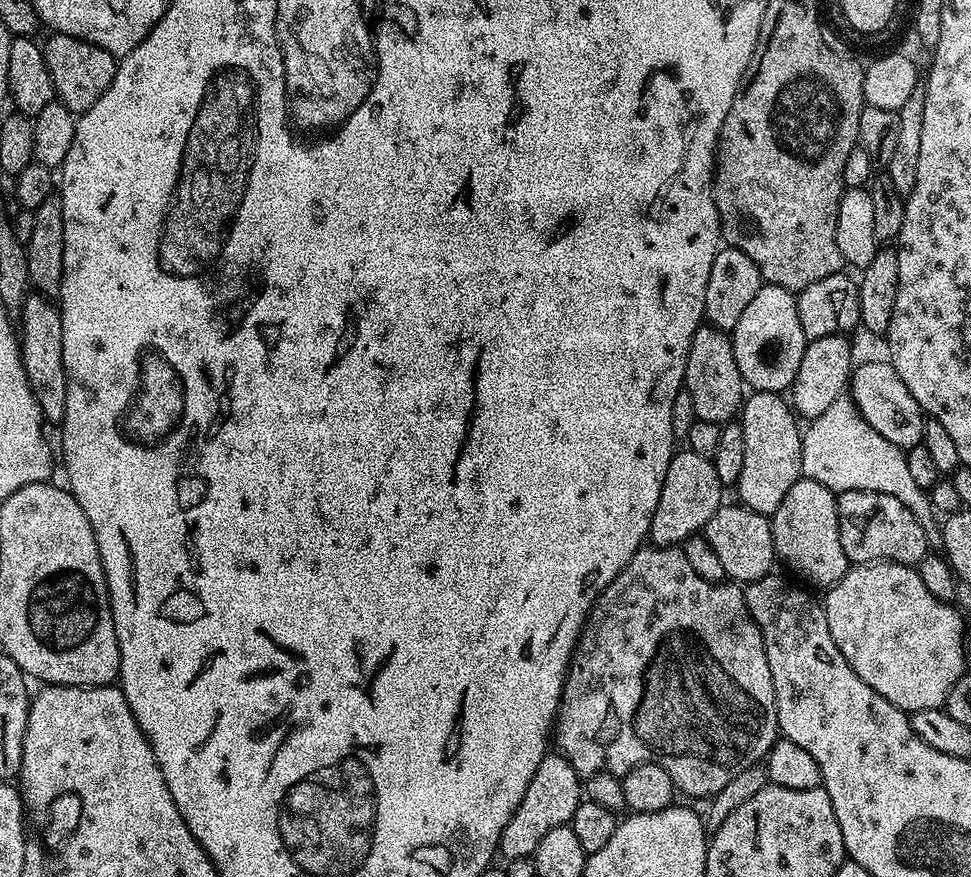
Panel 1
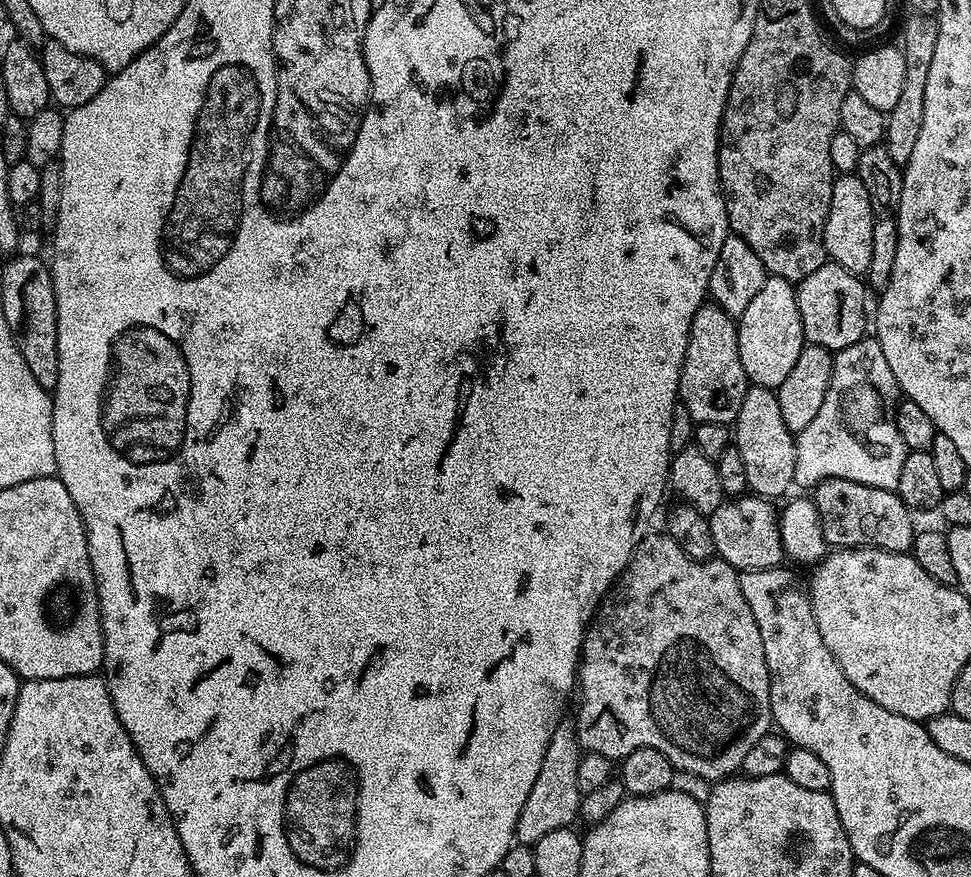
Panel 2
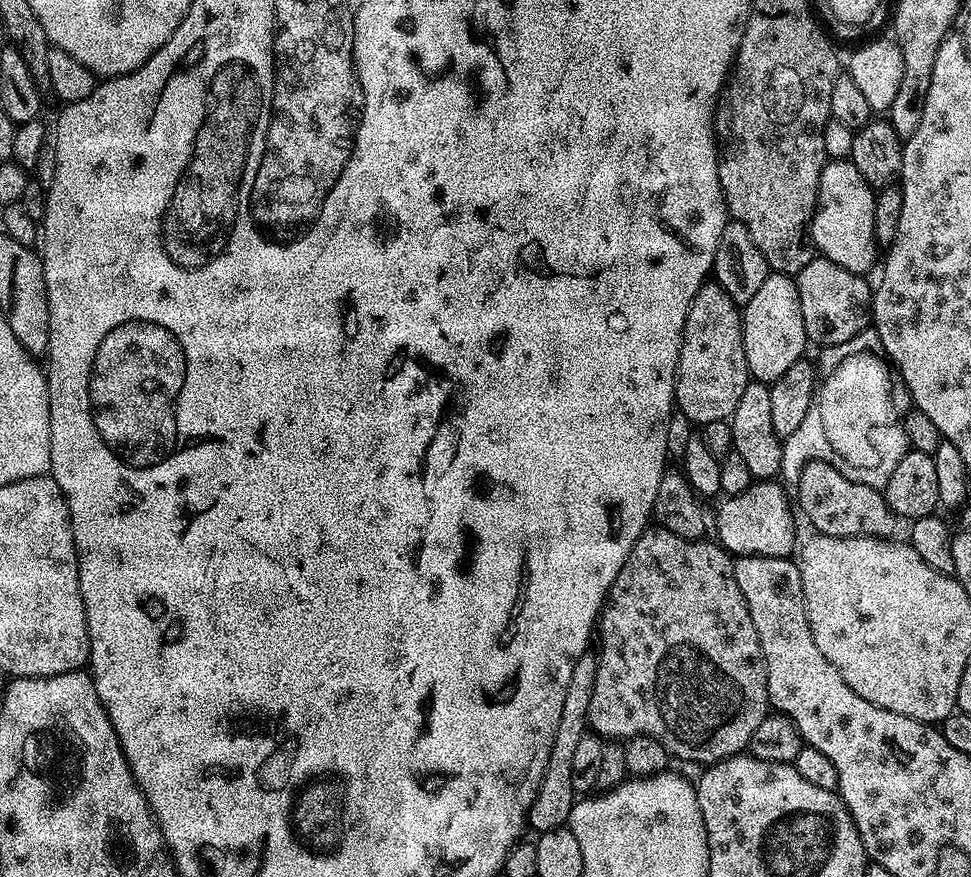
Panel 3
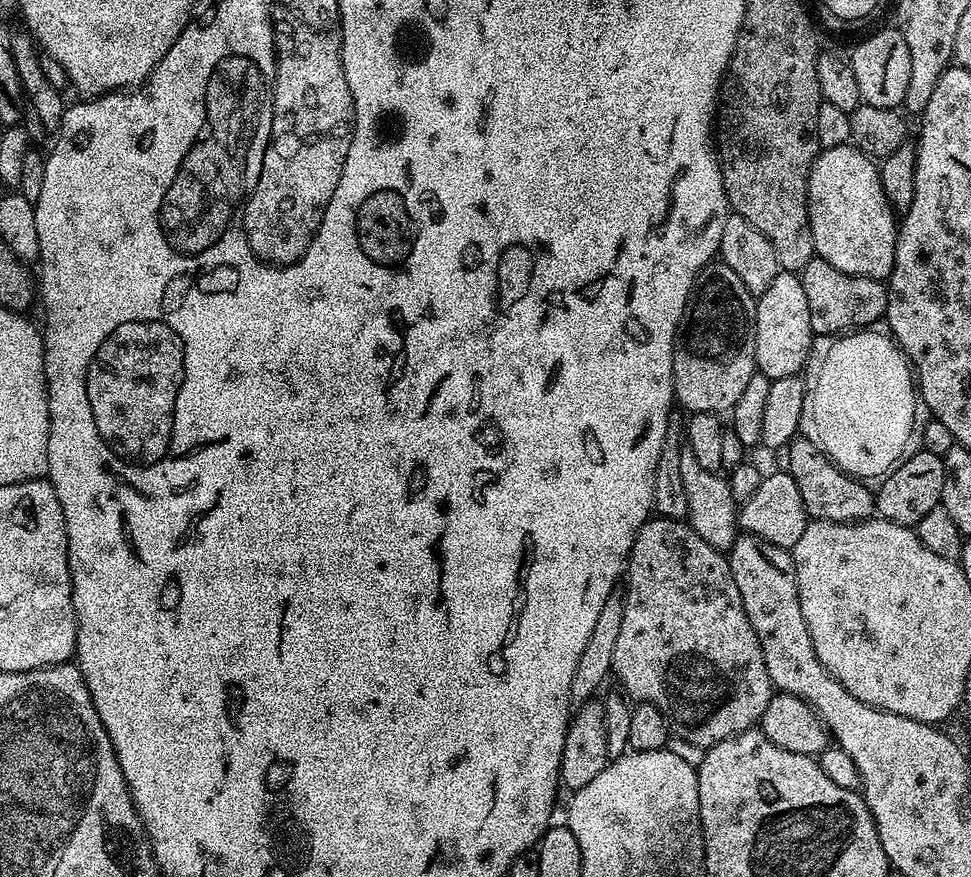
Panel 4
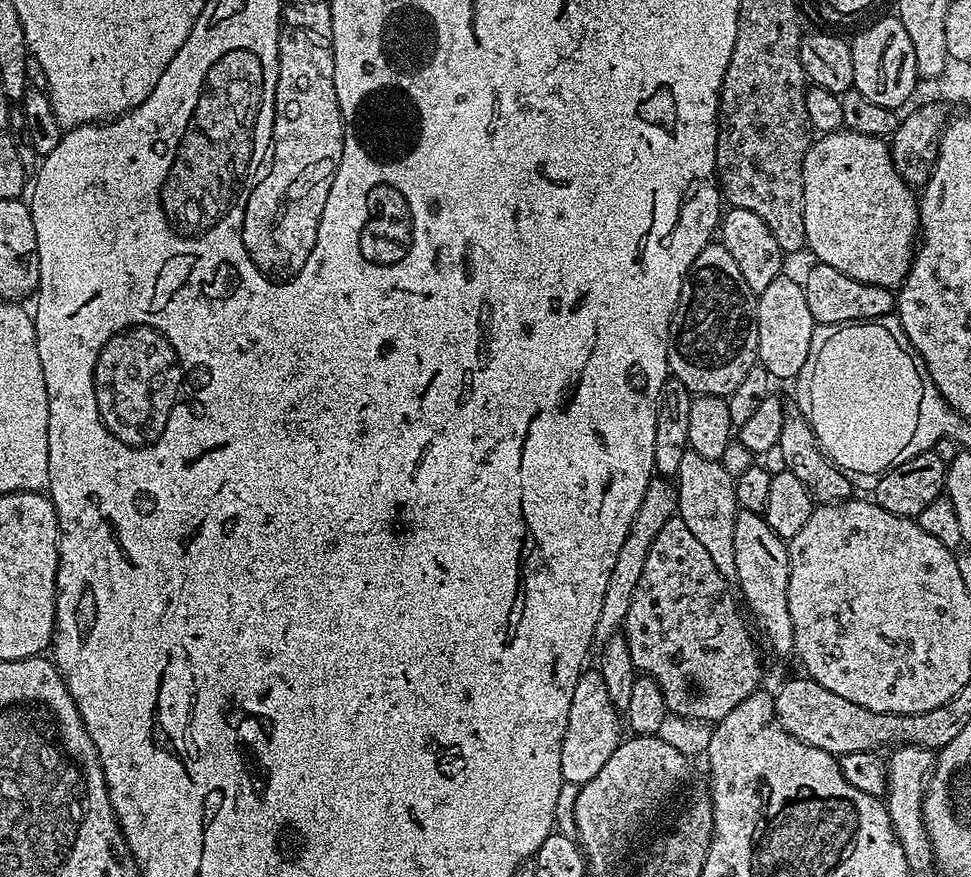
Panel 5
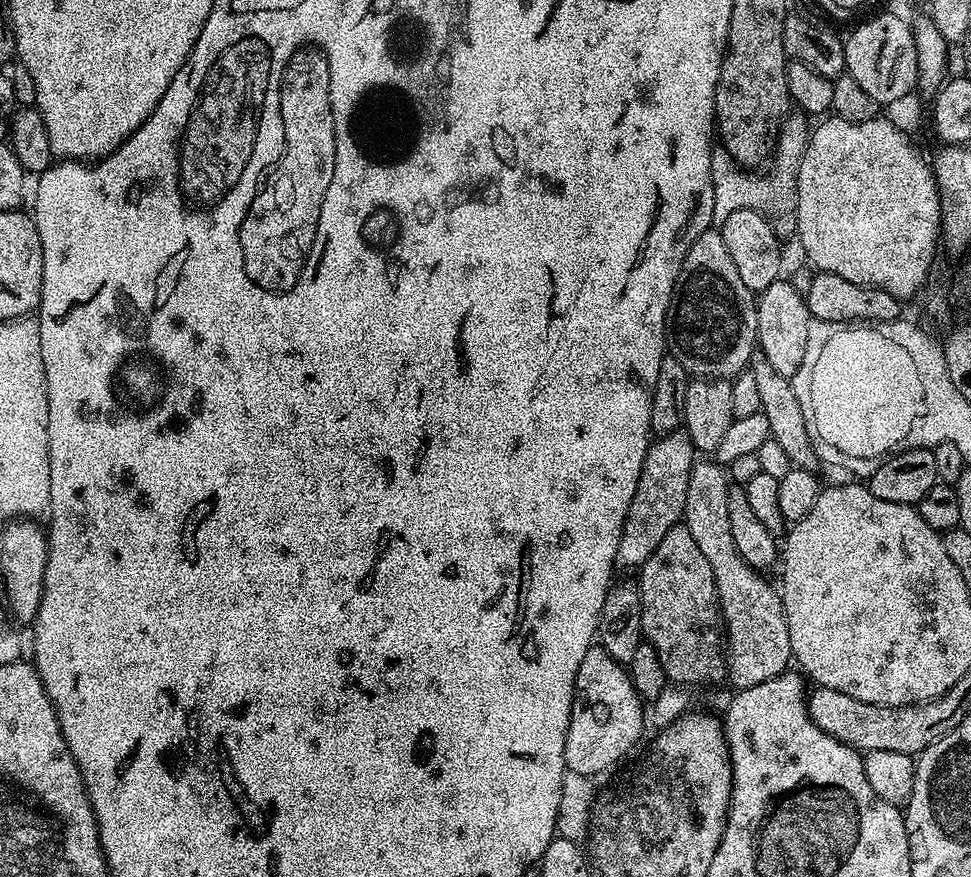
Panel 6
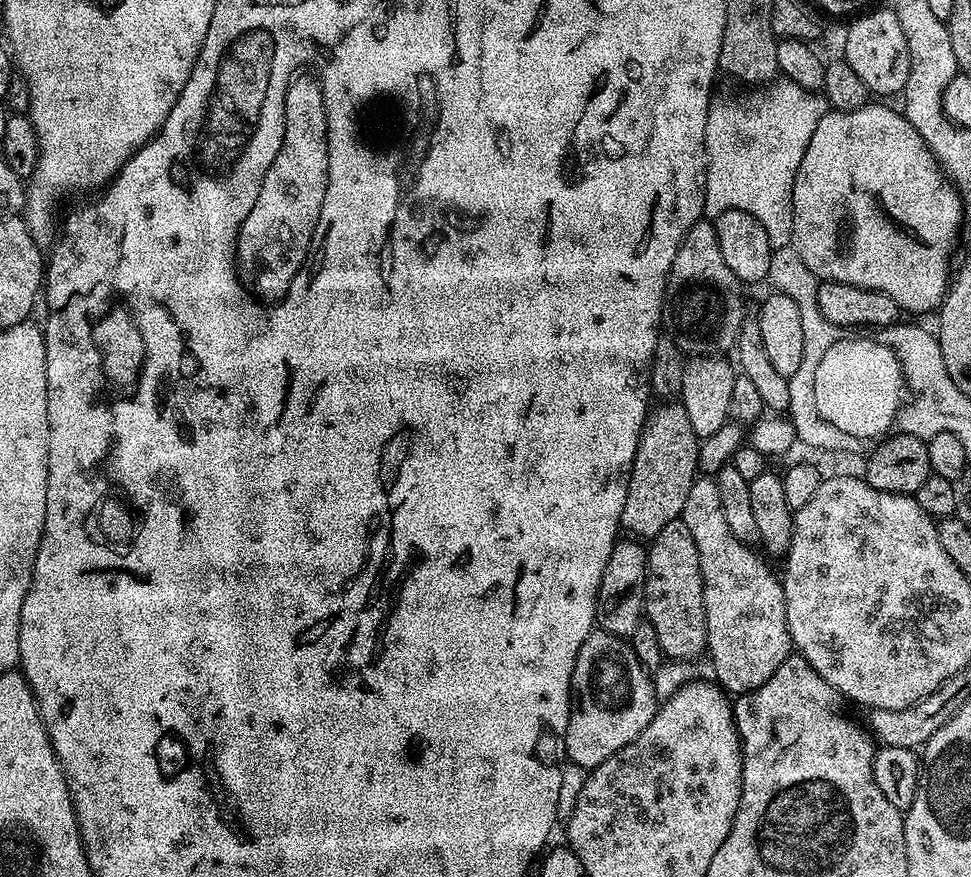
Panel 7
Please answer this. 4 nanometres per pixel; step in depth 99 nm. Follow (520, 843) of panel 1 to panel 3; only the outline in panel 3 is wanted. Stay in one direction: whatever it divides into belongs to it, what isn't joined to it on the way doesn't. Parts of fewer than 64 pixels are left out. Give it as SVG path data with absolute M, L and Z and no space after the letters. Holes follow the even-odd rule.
M585 654L574 666L574 674L570 674L570 686L566 686L566 702L562 702L562 718L558 718L558 734L554 734L554 746L550 746L550 762L546 762L546 774L540 783L540 790L528 811L527 827L533 833L549 832L555 828L565 827L572 805L576 803L578 794L574 790L574 749L586 735L589 727L588 711L590 698L594 694L597 657Z

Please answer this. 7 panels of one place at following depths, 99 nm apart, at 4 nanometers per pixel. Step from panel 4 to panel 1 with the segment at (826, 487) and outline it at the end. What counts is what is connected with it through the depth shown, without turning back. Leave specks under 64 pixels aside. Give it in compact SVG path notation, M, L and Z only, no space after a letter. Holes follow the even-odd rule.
M846 490L836 496L836 506L841 546L849 565L887 562L919 566L922 558L929 555L928 536L918 518L914 518L898 498L866 490Z

